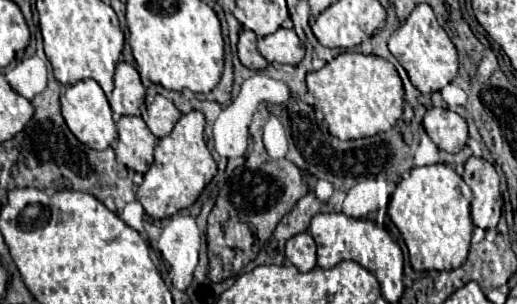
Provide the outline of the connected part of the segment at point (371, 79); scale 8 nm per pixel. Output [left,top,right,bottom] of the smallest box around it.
[306,52,404,140]

